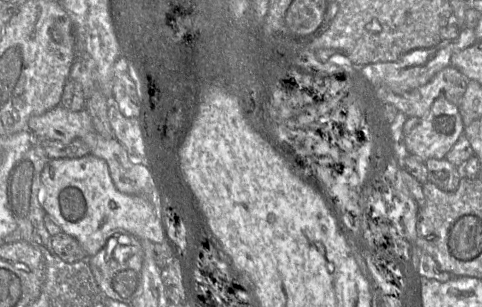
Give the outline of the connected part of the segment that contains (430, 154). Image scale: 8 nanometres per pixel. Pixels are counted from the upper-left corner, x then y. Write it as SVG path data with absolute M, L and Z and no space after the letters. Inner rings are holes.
M443 97L437 98L422 117L409 117L403 125L403 137L409 154L425 162L428 159L444 159L459 137L464 125L458 106Z

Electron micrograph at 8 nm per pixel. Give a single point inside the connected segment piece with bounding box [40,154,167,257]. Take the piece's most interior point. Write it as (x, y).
(79, 193)

